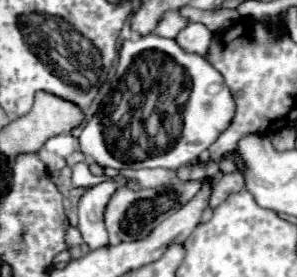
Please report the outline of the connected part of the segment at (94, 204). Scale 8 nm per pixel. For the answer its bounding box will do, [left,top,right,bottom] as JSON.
[79,180,117,250]

